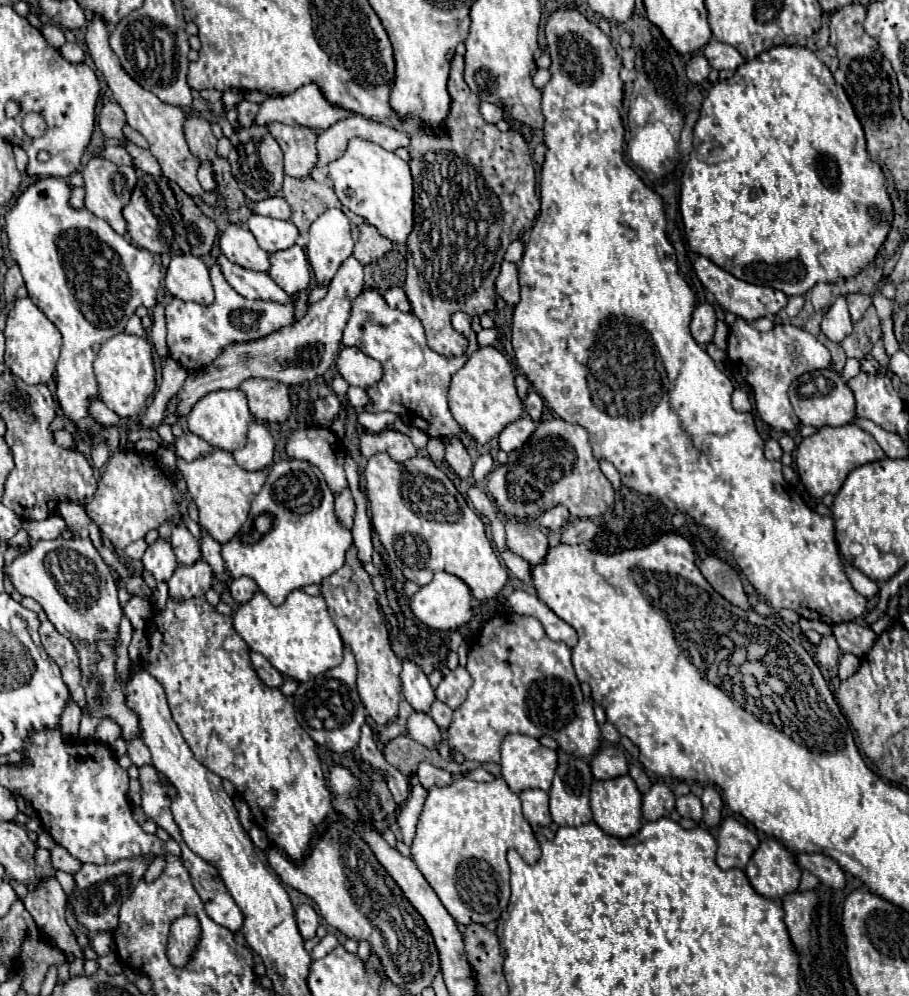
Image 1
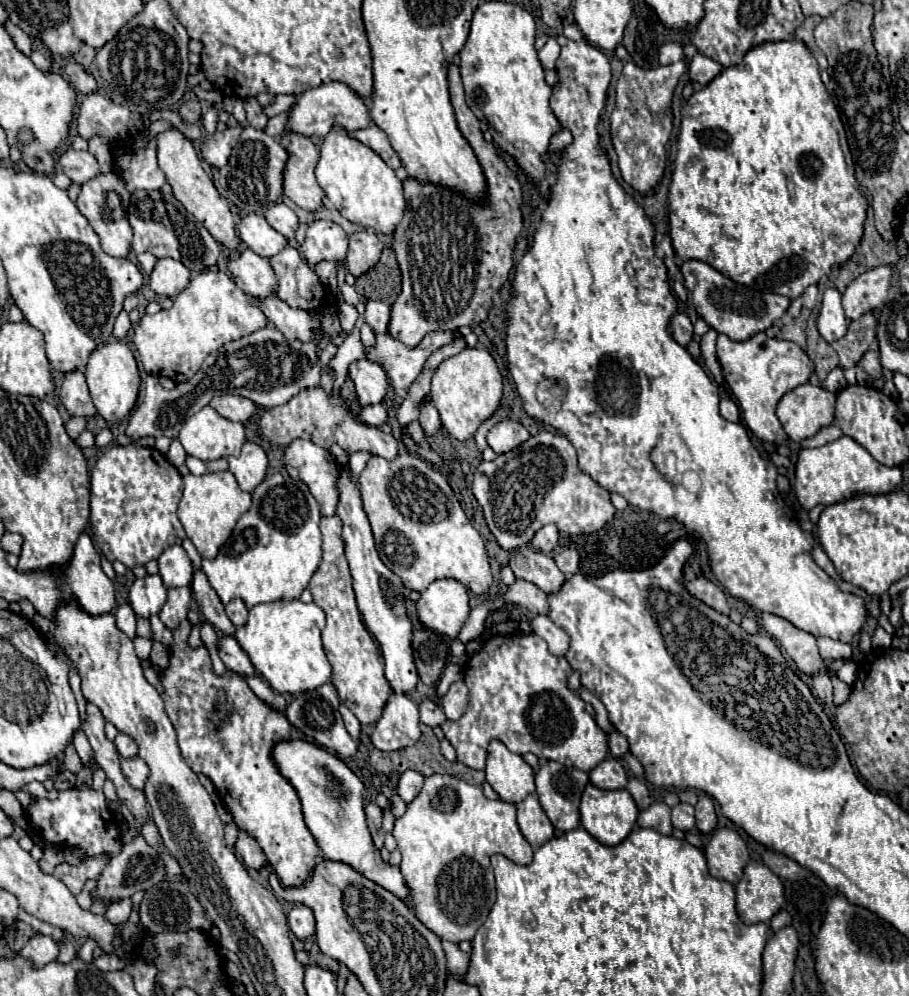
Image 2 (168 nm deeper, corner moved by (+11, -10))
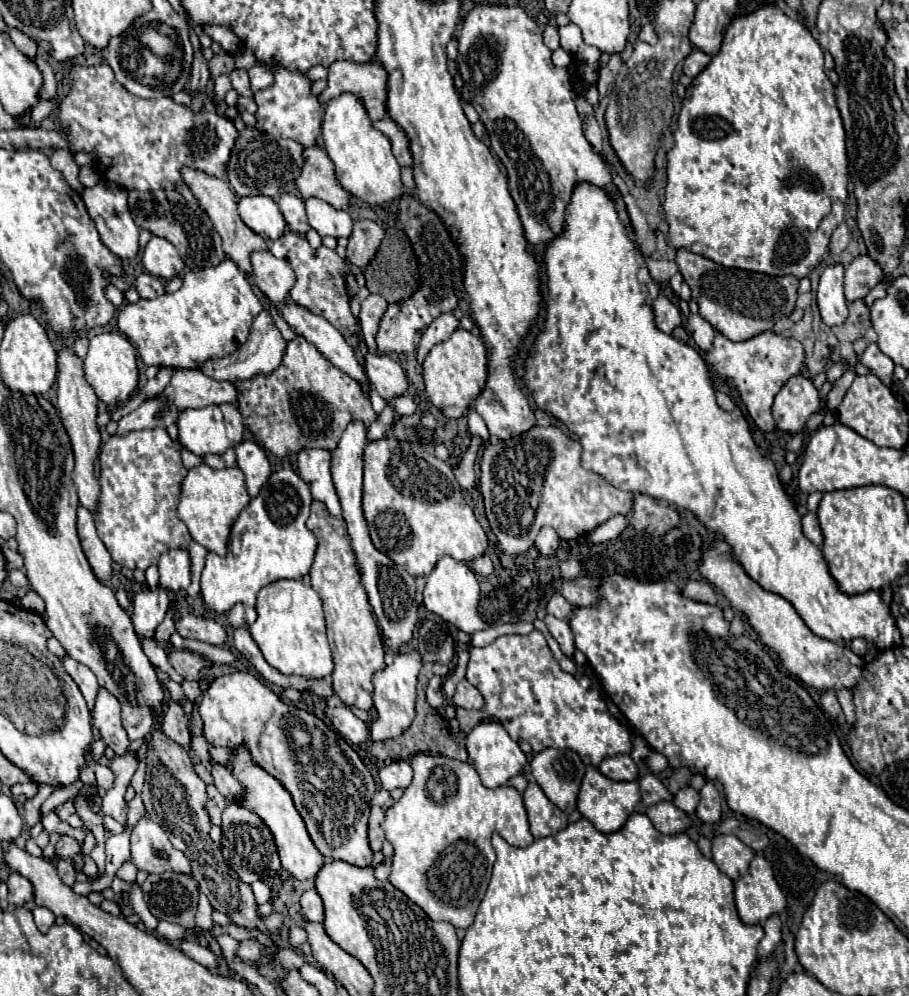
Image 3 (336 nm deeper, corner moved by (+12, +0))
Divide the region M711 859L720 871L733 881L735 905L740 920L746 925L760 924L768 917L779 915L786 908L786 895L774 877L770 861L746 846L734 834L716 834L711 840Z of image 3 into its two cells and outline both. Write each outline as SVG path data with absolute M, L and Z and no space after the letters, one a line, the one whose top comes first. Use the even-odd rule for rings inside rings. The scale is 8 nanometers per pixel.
M716 834L711 840L711 859L732 881L747 875L755 852L734 834Z
M762 854L754 855L747 875L733 881L733 893L738 916L746 925L763 925L768 917L782 913L787 904L772 865Z

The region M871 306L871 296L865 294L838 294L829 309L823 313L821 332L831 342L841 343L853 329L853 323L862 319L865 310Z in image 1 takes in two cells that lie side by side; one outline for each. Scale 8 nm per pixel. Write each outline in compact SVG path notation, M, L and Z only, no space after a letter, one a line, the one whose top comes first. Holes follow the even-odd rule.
M854 293L845 295L845 297L852 322L858 322L858 320L862 319L865 310L871 306L871 296Z
M845 295L834 296L834 301L829 309L823 313L821 332L831 342L841 343L847 338L853 329L853 322L848 312Z

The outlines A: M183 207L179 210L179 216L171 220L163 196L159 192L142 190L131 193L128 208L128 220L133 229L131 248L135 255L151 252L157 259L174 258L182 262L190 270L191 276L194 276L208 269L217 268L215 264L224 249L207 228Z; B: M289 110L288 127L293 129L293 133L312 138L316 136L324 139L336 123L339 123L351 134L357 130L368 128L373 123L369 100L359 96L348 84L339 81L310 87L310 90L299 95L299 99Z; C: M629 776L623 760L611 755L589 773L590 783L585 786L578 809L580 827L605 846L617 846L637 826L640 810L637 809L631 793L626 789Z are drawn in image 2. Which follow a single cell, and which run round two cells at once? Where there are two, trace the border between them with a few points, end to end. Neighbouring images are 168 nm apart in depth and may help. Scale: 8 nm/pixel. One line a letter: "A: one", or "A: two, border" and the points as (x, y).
A: one
B: one
C: two, border (589, 783), (605, 789), (625, 789)

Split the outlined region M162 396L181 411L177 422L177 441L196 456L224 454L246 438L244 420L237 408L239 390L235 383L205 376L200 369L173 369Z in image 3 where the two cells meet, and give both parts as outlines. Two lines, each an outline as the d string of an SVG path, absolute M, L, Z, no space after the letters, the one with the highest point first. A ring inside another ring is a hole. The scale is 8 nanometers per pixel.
M173 369L162 396L183 411L208 405L235 404L239 390L235 383L205 376L200 369Z
M237 403L208 405L204 408L187 408L180 412L177 422L178 439L181 447L193 452L196 456L224 454L226 450L237 446L246 438L245 424Z

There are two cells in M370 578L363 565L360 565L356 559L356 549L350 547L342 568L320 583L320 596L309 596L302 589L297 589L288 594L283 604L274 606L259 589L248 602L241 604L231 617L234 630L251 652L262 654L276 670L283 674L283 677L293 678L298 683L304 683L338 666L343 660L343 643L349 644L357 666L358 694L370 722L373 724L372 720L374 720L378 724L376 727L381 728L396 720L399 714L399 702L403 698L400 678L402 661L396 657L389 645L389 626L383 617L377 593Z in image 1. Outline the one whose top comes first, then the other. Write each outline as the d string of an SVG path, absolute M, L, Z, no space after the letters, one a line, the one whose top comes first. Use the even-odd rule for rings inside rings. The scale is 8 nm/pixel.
M350 547L342 568L324 578L320 587L343 643L350 645L355 656L356 685L368 718L372 724L374 720L378 724L376 727L381 728L396 720L399 714L399 702L403 698L400 678L402 661L396 657L389 645L389 626L383 617L370 578L356 559L356 549Z
M259 589L254 592L248 602L241 604L231 615L233 628L251 652L258 652L268 659L268 662L280 671L285 678L293 678L298 683L304 683L315 676L338 666L343 660L343 641L332 620L326 600L320 596L309 596L302 589L290 592L280 606L271 604L268 597Z

